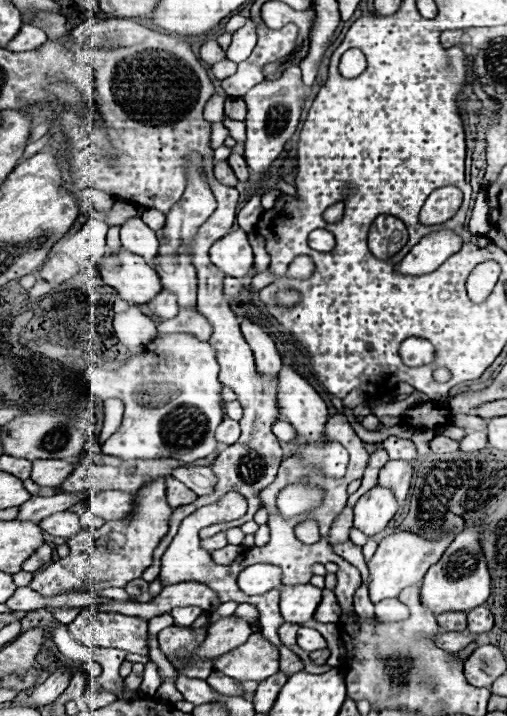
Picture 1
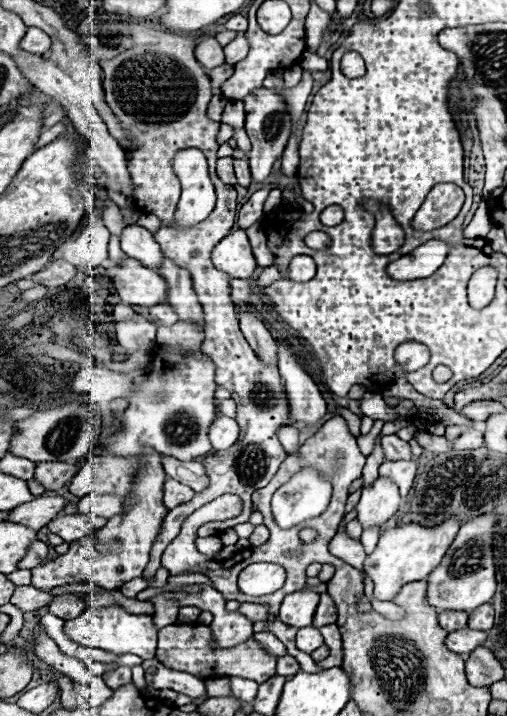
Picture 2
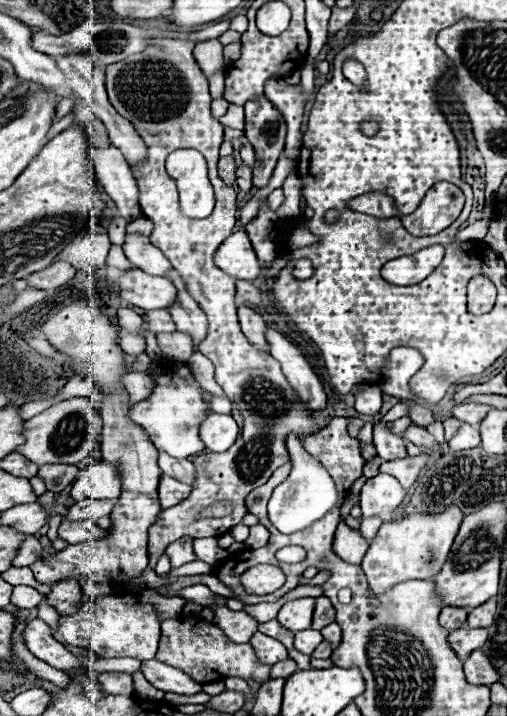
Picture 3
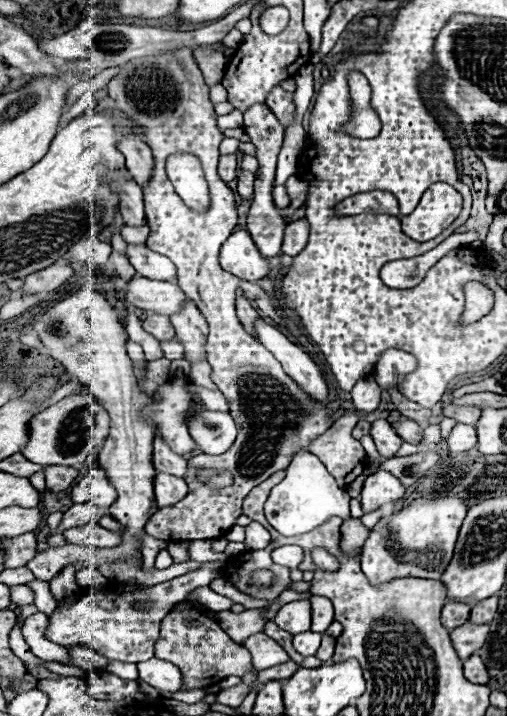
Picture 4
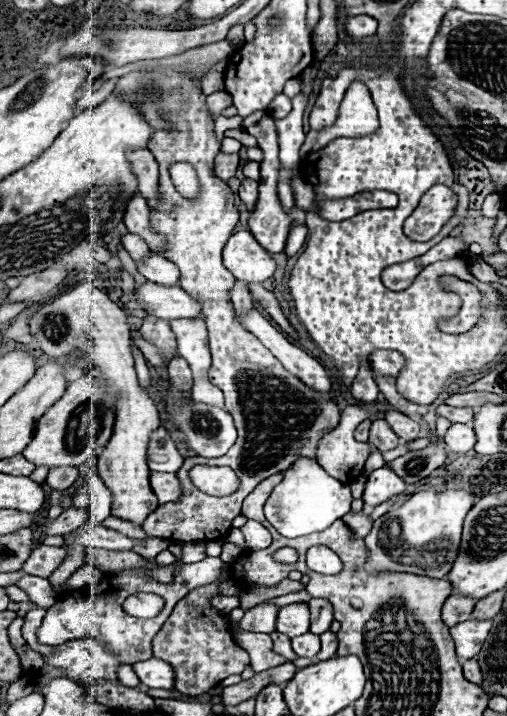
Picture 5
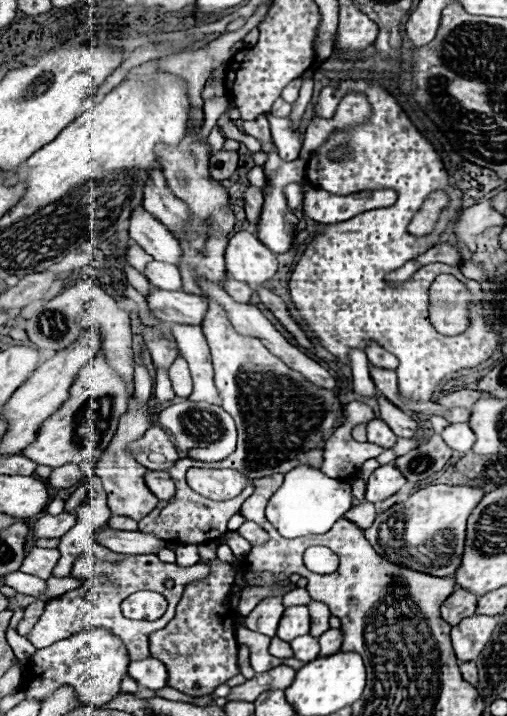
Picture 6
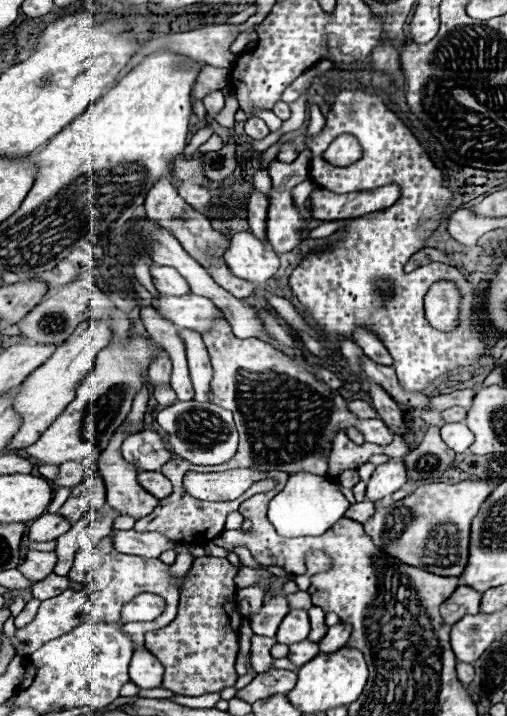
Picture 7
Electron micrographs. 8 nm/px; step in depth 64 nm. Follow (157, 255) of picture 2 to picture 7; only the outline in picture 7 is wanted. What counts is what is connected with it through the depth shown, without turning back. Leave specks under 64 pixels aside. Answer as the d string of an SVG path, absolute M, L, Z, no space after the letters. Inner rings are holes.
M152 264L150 274L152 274L154 286L158 288L160 294L168 294L168 296L184 296L184 294L190 294L188 282L174 268Z

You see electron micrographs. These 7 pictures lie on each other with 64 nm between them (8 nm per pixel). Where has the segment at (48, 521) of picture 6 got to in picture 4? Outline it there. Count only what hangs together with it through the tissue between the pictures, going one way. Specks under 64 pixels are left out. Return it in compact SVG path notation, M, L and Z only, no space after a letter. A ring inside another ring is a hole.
M88 502L88 504L74 504L68 512L64 512L60 526L56 528L56 532L64 532L72 526L80 526L84 522L92 522L98 518L98 506Z

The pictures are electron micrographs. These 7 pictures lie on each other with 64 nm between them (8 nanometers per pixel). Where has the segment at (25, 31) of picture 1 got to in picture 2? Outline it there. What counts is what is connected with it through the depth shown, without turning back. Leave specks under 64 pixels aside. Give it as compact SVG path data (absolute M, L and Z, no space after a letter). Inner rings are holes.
M28 28L26 36L22 38L20 46L28 52L36 52L36 54L48 54L52 40L48 38L48 34L44 34L40 28Z

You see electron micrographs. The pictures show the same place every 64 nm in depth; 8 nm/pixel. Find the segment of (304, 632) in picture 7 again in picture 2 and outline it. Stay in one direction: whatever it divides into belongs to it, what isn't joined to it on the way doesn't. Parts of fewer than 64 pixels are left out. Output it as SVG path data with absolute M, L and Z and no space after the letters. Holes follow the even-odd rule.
M296 590L292 594L286 594L282 606L280 606L280 614L278 618L294 628L304 628L304 626L312 626L312 618L314 618L314 610L318 606L320 594L316 592L302 592Z

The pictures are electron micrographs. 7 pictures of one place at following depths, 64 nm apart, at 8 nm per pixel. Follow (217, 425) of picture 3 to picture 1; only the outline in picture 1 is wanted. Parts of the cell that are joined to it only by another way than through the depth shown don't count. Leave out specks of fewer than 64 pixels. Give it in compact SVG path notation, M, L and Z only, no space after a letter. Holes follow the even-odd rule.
M224 418L220 422L220 426L216 428L216 442L220 446L230 446L232 442L236 442L240 436L240 426L236 420L230 420L230 418Z

